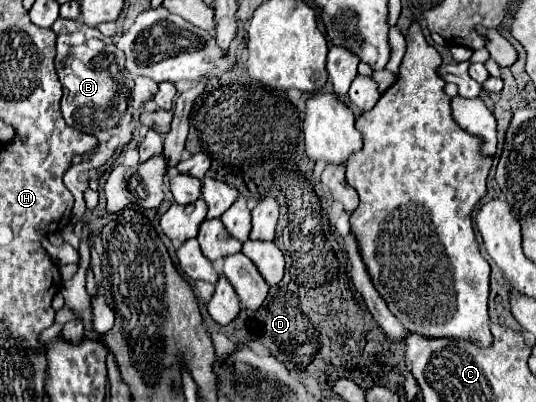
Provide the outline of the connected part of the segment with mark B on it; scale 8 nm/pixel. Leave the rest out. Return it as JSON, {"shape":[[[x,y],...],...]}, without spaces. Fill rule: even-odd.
{"shape":[[[58,19],[52,27],[52,31],[56,33],[56,73],[58,79],[62,83],[64,95],[62,95],[62,117],[64,121],[84,133],[90,133],[98,139],[98,145],[94,149],[94,153],[90,155],[90,159],[84,159],[80,165],[72,165],[66,173],[64,173],[64,185],[68,187],[68,191],[74,195],[74,209],[72,209],[72,221],[80,221],[80,217],[86,211],[86,203],[84,203],[84,191],[88,189],[88,179],[90,179],[90,171],[102,167],[112,155],[116,155],[118,151],[122,151],[128,145],[130,139],[130,121],[132,121],[132,111],[128,109],[128,97],[130,97],[130,85],[128,81],[132,79],[130,73],[126,73],[124,67],[124,53],[120,53],[120,49],[112,43],[112,39],[104,39],[104,35],[98,29],[90,29],[88,25],[84,25],[84,21],[80,19]]]}

